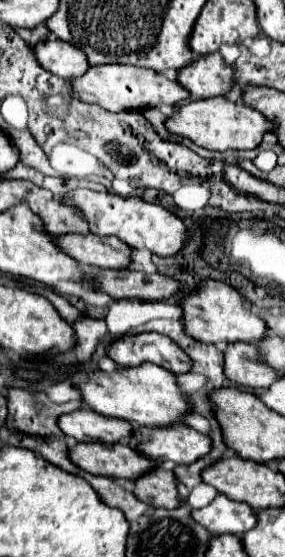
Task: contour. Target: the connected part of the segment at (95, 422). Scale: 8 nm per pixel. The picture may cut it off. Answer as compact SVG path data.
M76 410L76 412L70 412L70 414L62 414L58 418L58 426L60 430L78 440L78 442L120 442L120 438L130 438L132 434L132 426L120 418L110 418L110 416L104 416L104 414L98 414L94 410Z

